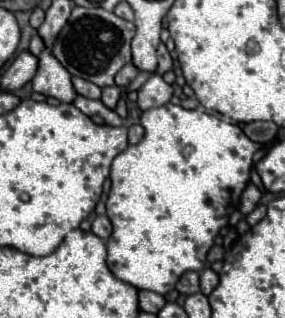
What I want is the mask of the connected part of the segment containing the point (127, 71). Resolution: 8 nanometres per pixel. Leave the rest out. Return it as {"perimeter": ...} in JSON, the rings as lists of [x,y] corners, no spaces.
{"perimeter":[[[130,63],[130,65],[122,67],[122,69],[116,73],[116,77],[114,77],[114,85],[118,85],[118,87],[126,87],[136,75],[138,75],[138,69],[134,69],[134,65]]]}

